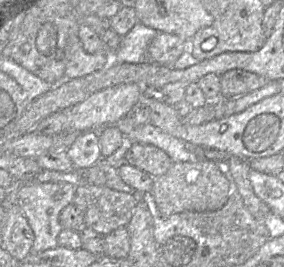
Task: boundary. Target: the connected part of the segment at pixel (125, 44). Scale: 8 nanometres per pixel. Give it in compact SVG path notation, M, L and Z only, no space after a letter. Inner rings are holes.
M138 22L121 39L119 48L111 53L110 63L153 63L149 59L148 47L158 31Z

